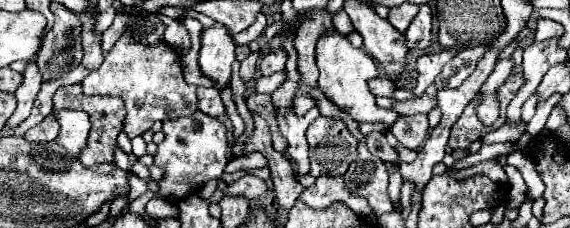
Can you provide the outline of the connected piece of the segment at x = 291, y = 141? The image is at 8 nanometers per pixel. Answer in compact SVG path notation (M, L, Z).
M284 107L278 109L278 125L282 135L288 139L288 149L286 153L294 157L294 161L298 163L298 173L304 175L310 171L310 163L308 163L308 141L306 141L306 129L308 125L320 117L320 109L312 107L310 111L306 111L304 115L296 115L294 107Z

